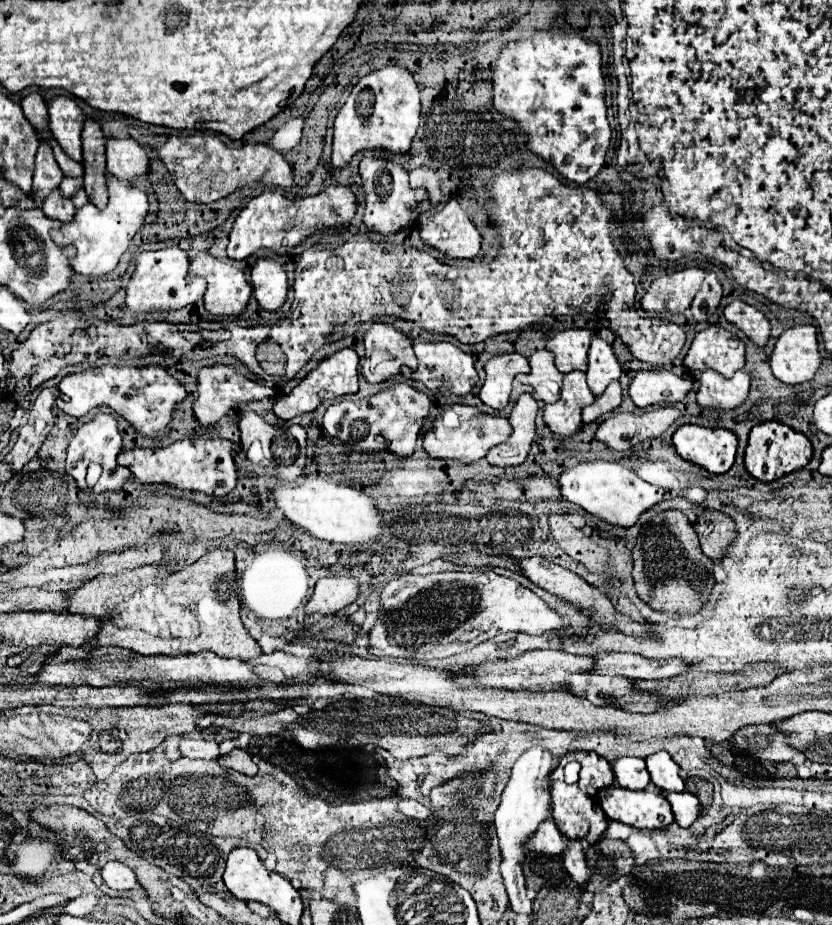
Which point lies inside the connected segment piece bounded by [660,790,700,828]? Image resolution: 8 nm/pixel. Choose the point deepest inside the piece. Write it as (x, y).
(685, 806)

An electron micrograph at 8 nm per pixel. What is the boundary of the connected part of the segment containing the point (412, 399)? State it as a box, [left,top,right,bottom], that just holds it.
[324,382,430,456]

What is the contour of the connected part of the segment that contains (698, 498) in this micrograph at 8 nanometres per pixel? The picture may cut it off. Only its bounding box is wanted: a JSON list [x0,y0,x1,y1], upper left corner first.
[682,486,706,504]

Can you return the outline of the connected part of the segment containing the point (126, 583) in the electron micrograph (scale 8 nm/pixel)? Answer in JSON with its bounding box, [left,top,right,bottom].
[68,550,262,662]

